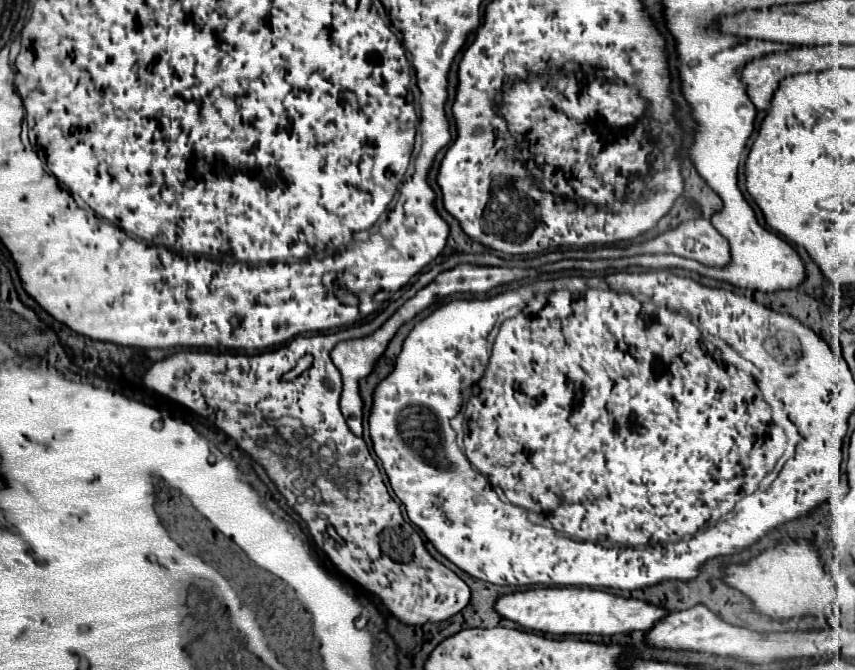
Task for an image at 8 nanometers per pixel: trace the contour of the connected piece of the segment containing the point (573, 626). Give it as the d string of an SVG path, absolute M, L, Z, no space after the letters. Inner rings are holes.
M544 587L544 589L530 589L530 591L520 591L520 593L512 593L512 595L504 595L504 597L500 597L500 599L498 599L498 601L496 601L496 609L498 609L498 611L500 611L500 615L504 615L504 617L506 617L506 619L512 619L512 621L516 621L516 623L518 623L518 625L522 625L522 627L526 627L526 629L534 629L534 631L542 631L542 633L552 633L552 635L604 635L604 637L608 637L608 635L612 635L612 633L614 633L614 635L618 635L618 633L628 633L628 631L636 631L636 629L640 629L640 631L648 631L648 627L654 627L654 623L656 623L656 621L658 621L658 619L662 619L662 617L664 617L664 615L668 615L668 613L666 613L666 611L664 611L664 609L660 609L660 607L654 607L654 605L650 605L650 603L644 603L644 601L638 601L638 599L624 599L624 597L618 597L618 595L612 595L612 593L606 593L606 591L598 591L598 589L586 589L586 587L584 587L584 589L580 589L580 587ZM562 631L612 631L612 633L562 633Z

